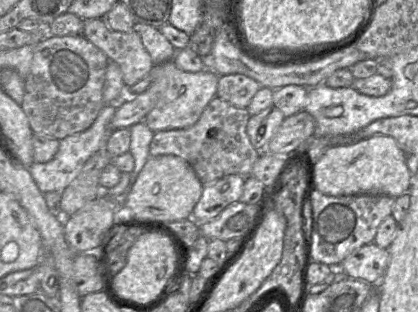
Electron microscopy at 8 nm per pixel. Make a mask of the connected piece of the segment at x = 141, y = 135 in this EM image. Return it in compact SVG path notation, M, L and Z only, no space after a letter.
M144 121L136 123L130 127L131 131L131 141L129 153L132 154L134 158L134 169L130 173L130 182L126 191L119 197L108 197L114 198L117 203L117 206L120 204L121 207L125 206L125 198L127 196L128 191L134 184L137 176L143 169L147 160L150 157L149 149L150 143L153 139L154 132L150 130L150 128L146 125Z

